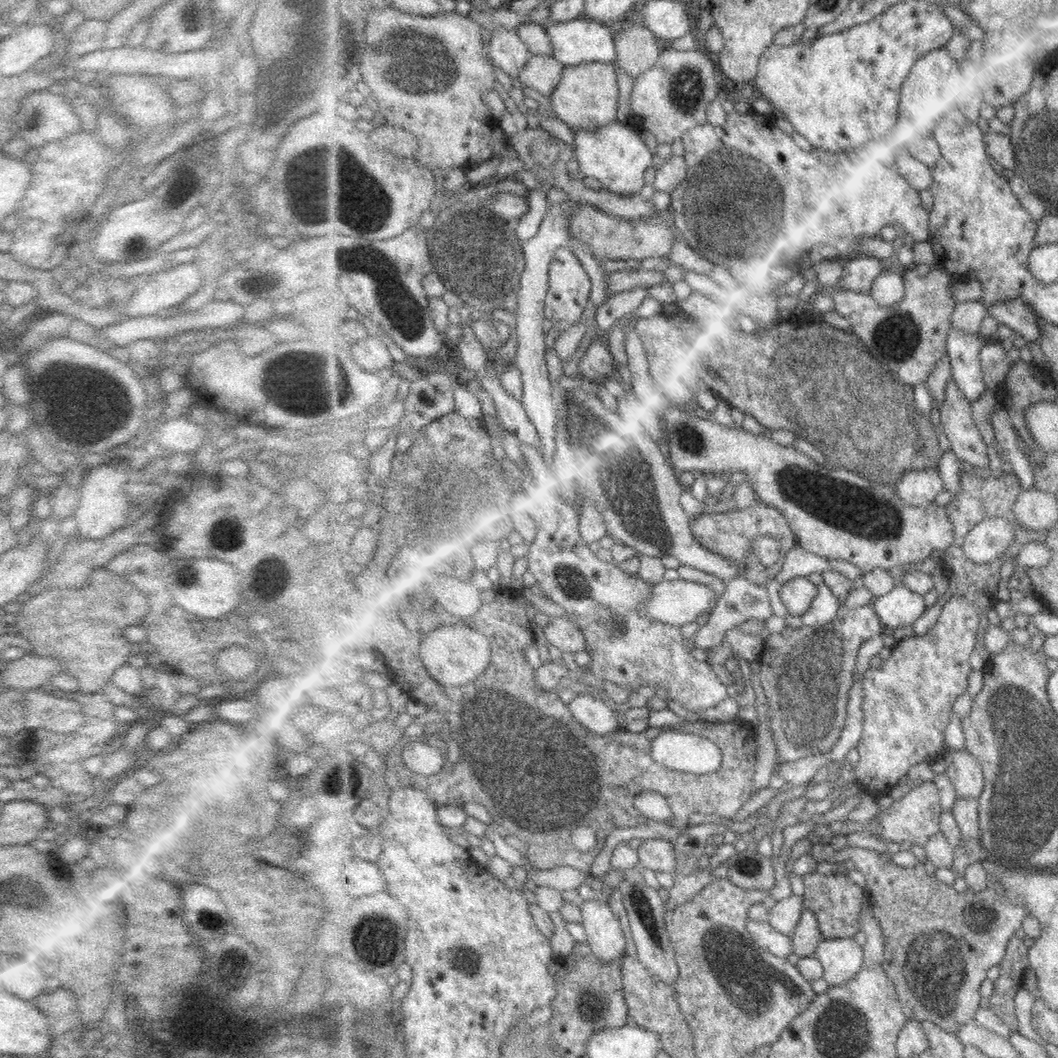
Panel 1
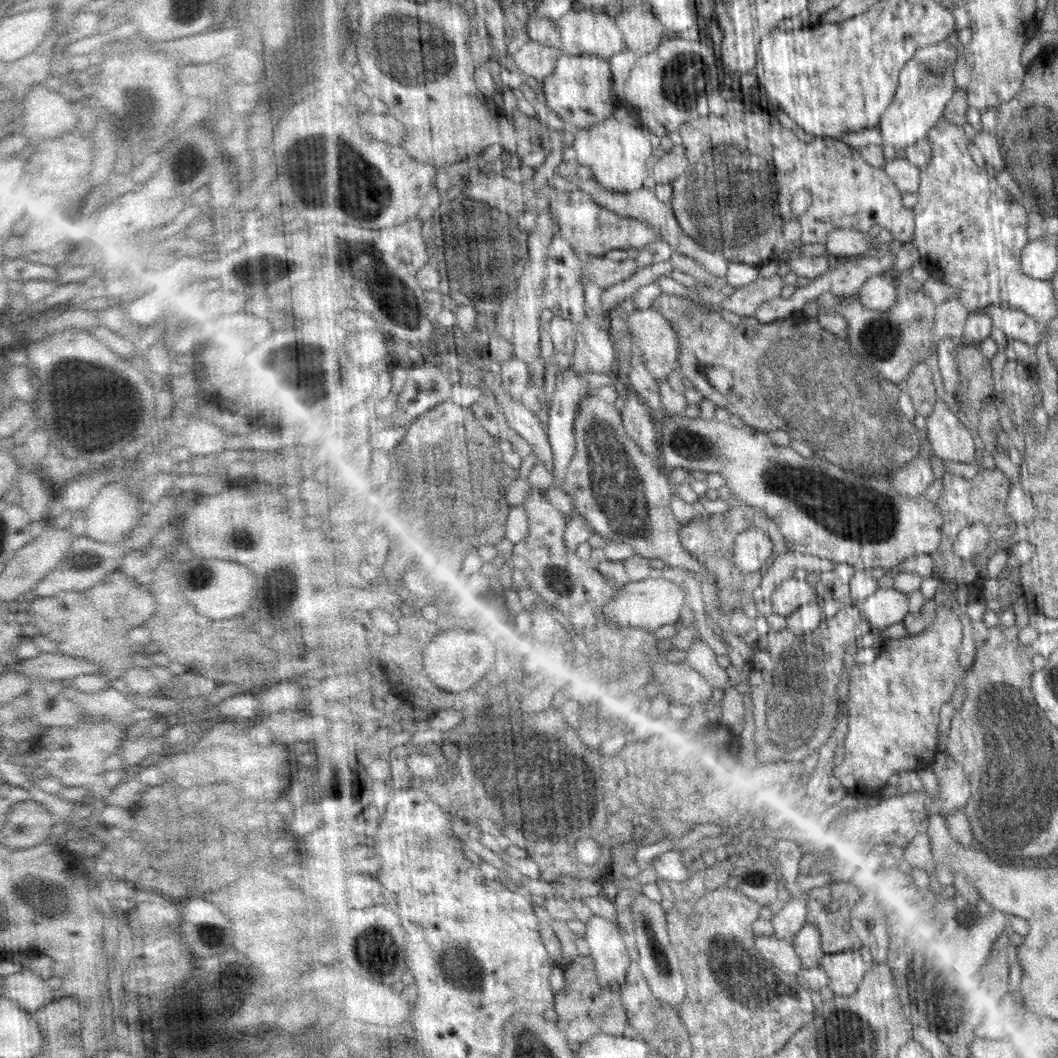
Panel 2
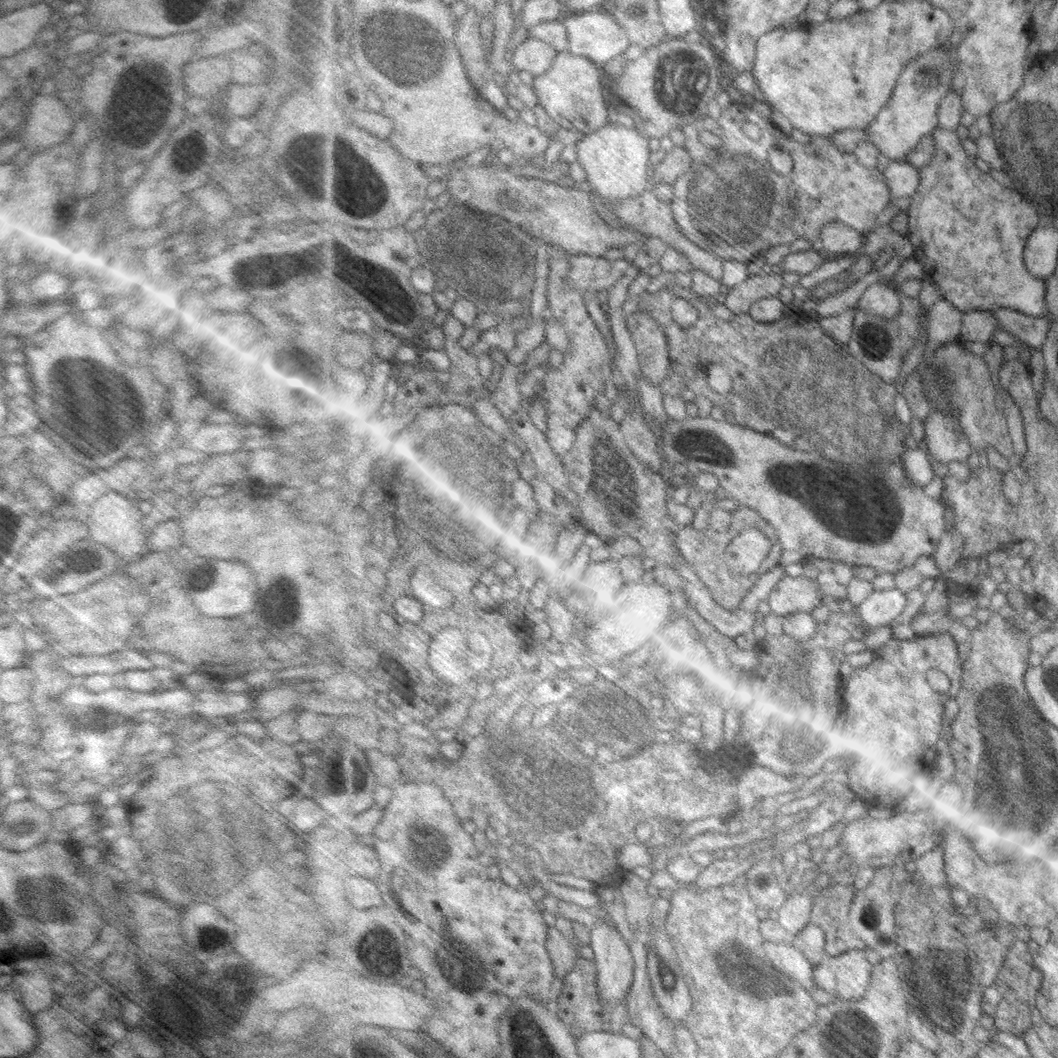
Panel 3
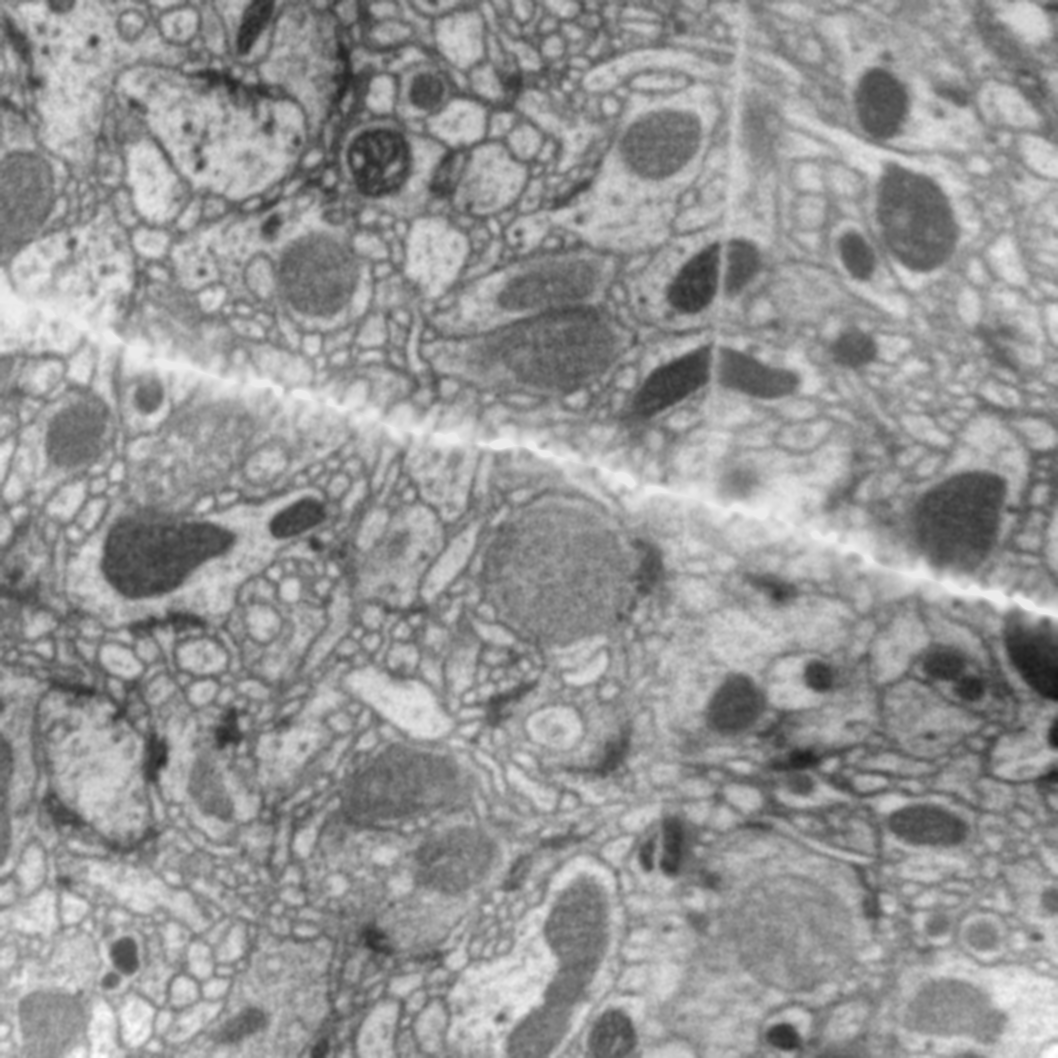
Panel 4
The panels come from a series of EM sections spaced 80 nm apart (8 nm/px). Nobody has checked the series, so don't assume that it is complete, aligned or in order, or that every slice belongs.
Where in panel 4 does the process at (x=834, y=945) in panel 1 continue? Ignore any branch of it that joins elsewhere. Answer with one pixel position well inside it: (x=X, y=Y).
(x=134, y=1016)

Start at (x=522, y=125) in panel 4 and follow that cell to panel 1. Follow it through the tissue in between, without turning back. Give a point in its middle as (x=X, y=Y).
(x=543, y=74)

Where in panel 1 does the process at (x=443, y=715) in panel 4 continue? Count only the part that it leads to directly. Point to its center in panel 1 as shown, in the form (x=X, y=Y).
(x=676, y=603)

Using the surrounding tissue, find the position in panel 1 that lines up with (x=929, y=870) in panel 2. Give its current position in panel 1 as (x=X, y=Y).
(x=942, y=870)

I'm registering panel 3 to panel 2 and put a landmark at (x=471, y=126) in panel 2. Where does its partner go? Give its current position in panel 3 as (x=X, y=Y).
(x=469, y=126)

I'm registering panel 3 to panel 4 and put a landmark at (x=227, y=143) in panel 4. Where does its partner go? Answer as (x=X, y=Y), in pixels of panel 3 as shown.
(x=832, y=78)

